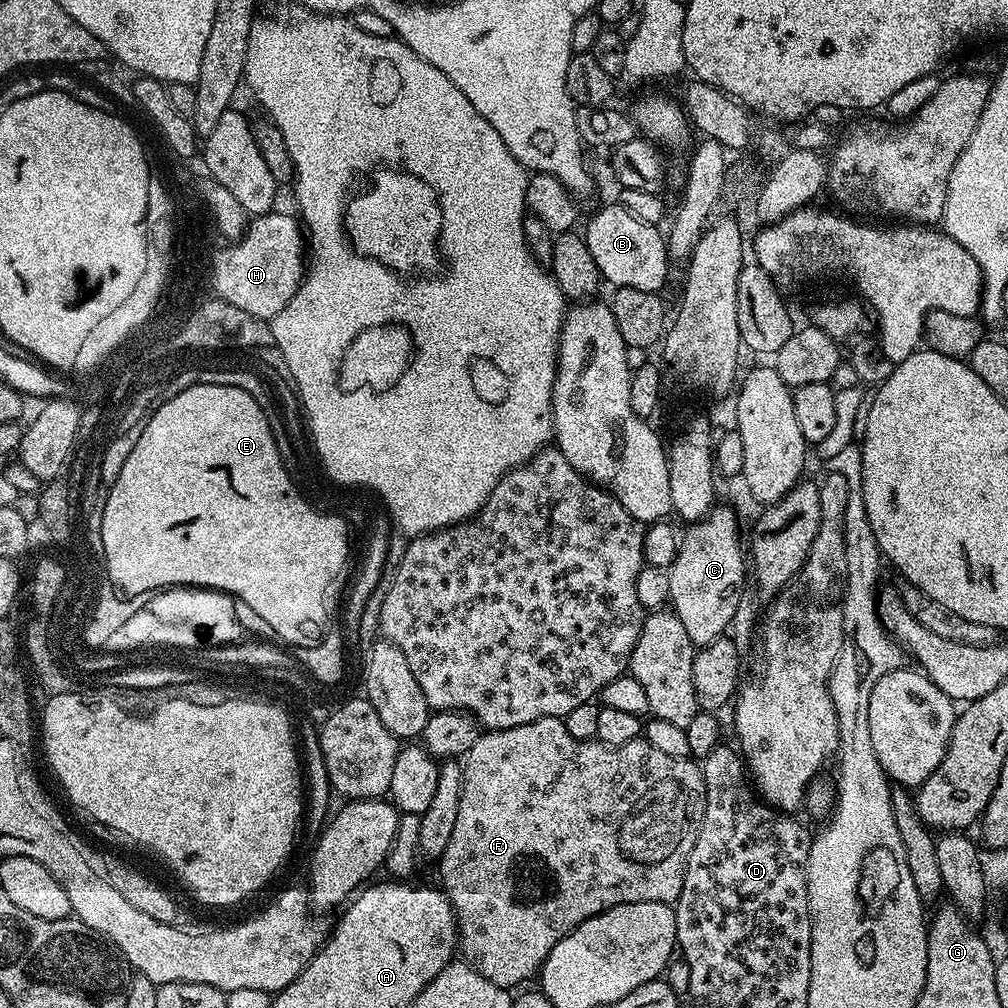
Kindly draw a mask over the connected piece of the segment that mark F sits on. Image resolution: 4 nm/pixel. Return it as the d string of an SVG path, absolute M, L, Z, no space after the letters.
M547 716L541 720L534 722L526 722L522 726L514 726L513 728L497 728L495 730L485 731L474 742L474 746L470 746L468 755L463 757L462 767L464 769L464 781L462 782L462 802L458 802L458 819L454 825L454 835L451 836L450 842L446 846L446 850L440 856L438 867L440 867L440 880L443 891L448 893L448 901L452 904L452 908L456 911L456 927L458 929L458 952L465 964L469 964L478 974L482 974L482 978L486 978L490 982L494 982L494 986L499 988L515 989L515 984L520 984L523 980L528 980L539 973L540 968L544 965L544 959L550 954L550 950L554 950L554 946L558 946L558 942L566 934L570 934L582 922L586 922L590 918L594 918L598 914L602 914L606 910L610 910L614 906L622 906L630 902L662 902L663 904L675 905L676 899L682 894L682 886L684 885L684 875L686 874L686 866L690 858L690 850L694 850L694 842L698 838L698 830L700 823L704 817L704 803L706 802L706 790L704 789L704 774L701 765L695 759L689 758L670 758L670 754L662 754L662 750L650 746L650 742L646 738L637 738L626 742L617 748L610 748L606 744L600 743L599 740L579 740L574 738L574 734L570 734L570 730L566 730L563 719L559 716Z

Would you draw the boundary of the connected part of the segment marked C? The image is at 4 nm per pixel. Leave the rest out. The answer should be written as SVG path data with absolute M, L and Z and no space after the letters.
M716 506L707 517L693 523L689 532L682 536L676 559L667 569L668 596L672 599L671 611L681 620L692 643L703 646L725 635L740 608L740 595L744 592L744 572L746 576L746 548L740 545L740 524L732 508Z

